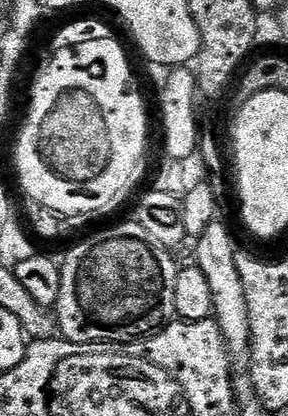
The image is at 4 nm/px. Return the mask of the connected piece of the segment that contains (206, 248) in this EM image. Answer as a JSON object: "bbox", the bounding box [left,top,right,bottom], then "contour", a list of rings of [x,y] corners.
{"bbox":[195,221,250,356],"contour":[[[215,221],[203,229],[203,233],[196,239],[197,260],[195,266],[200,278],[205,279],[209,286],[209,295],[213,298],[212,318],[217,321],[220,338],[227,344],[234,356],[250,350],[249,342],[249,310],[247,309],[247,293],[243,293],[243,277],[239,277],[239,265],[235,265],[238,248],[233,247],[233,235],[221,224]]]}

